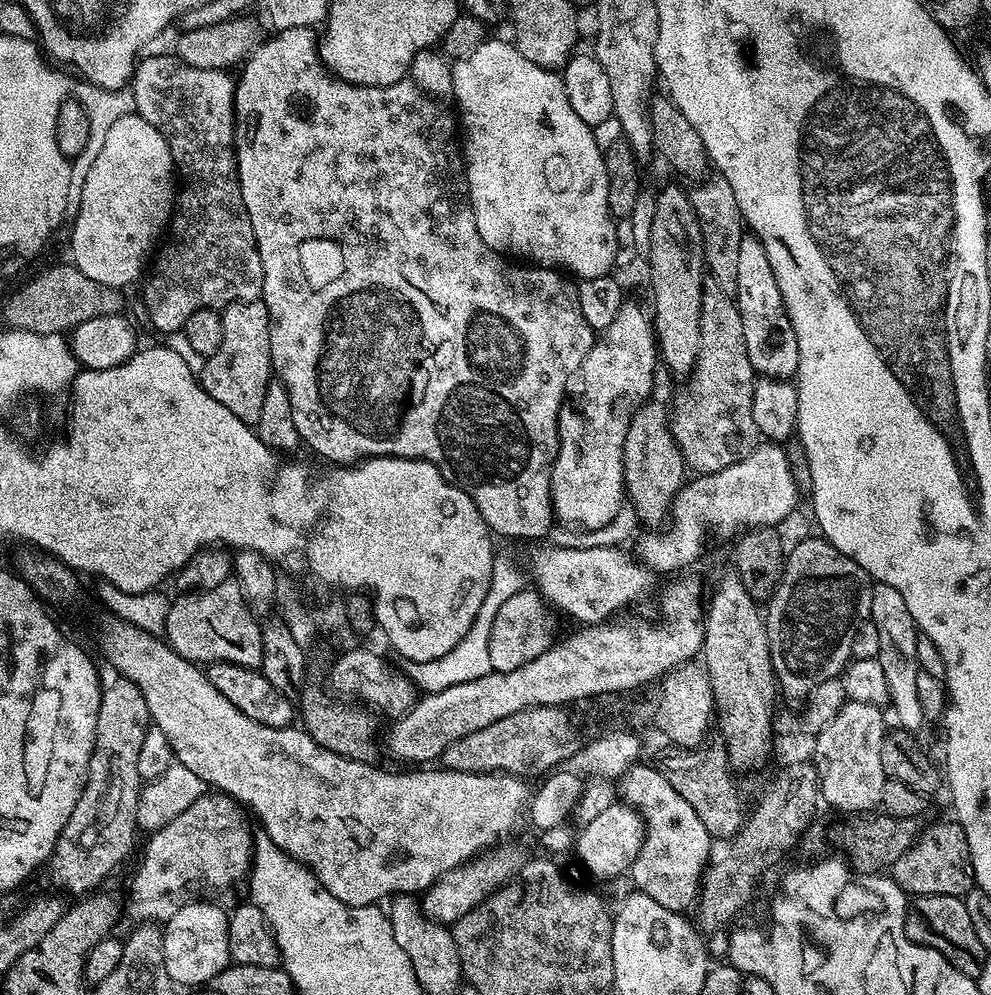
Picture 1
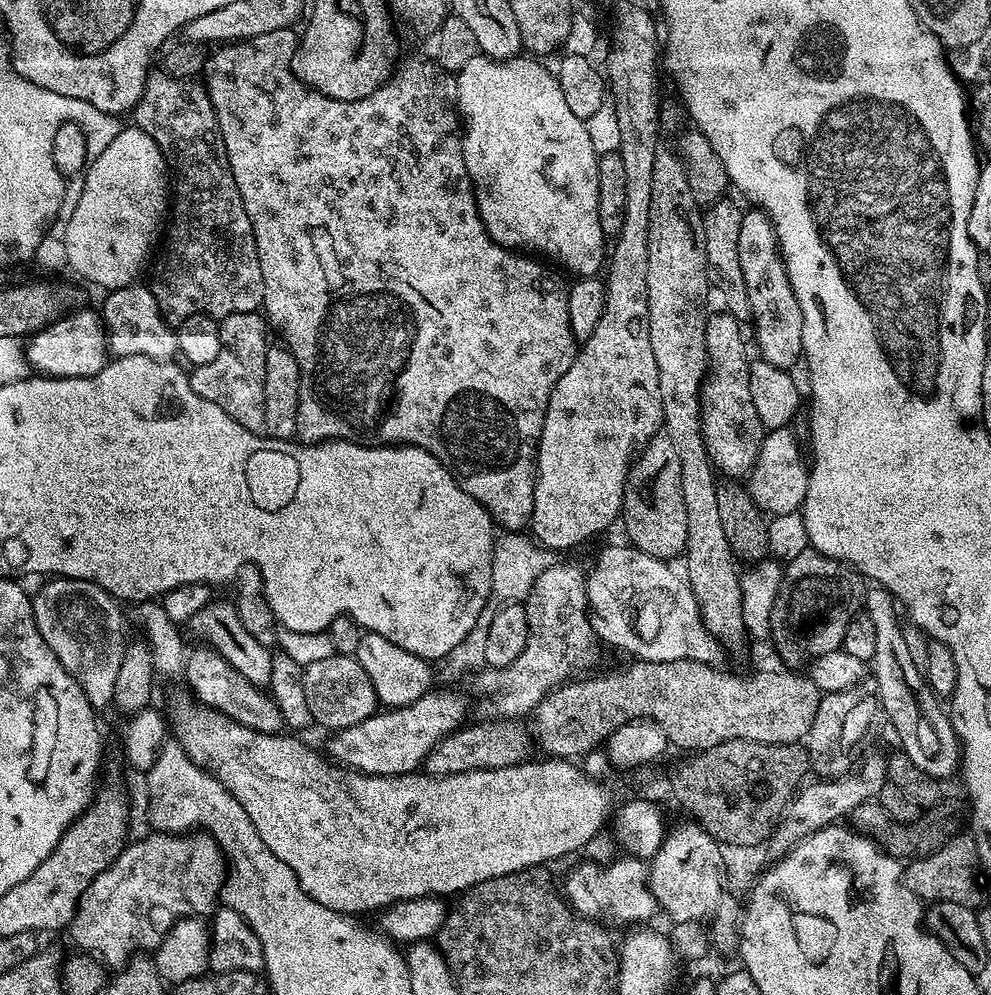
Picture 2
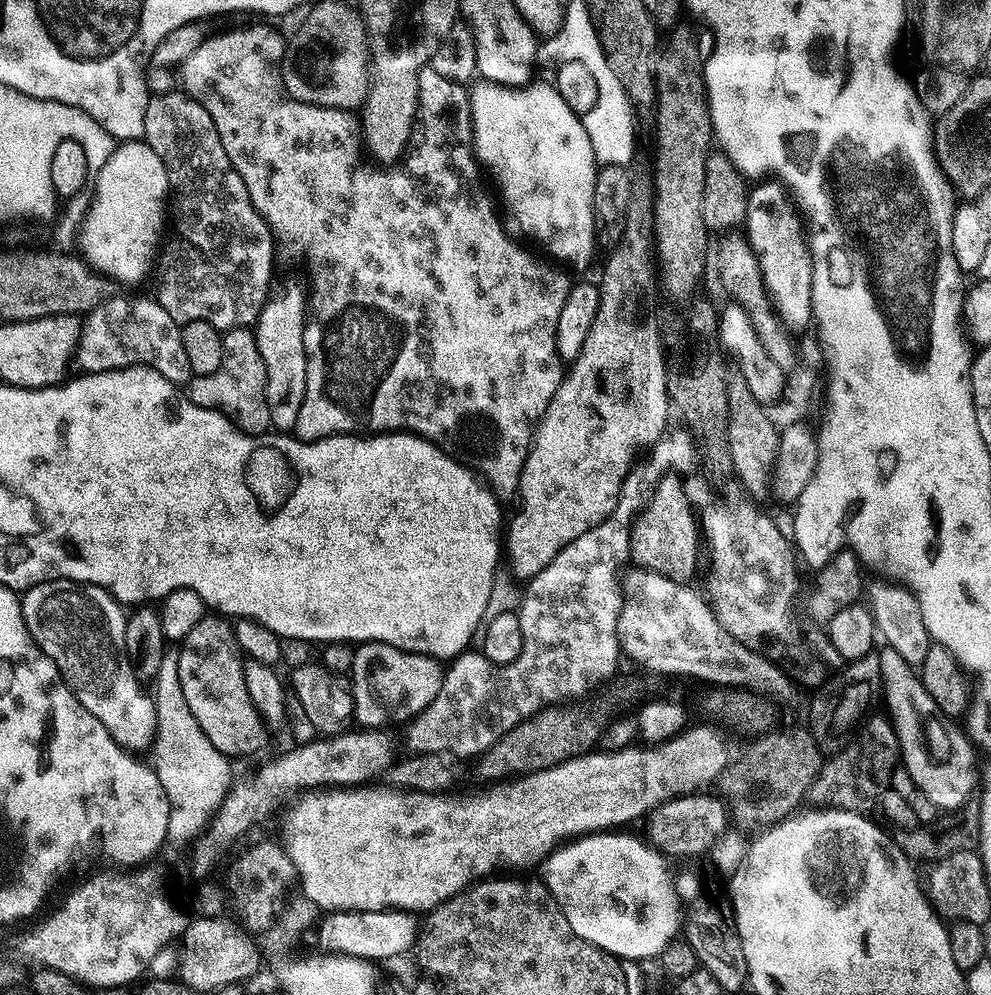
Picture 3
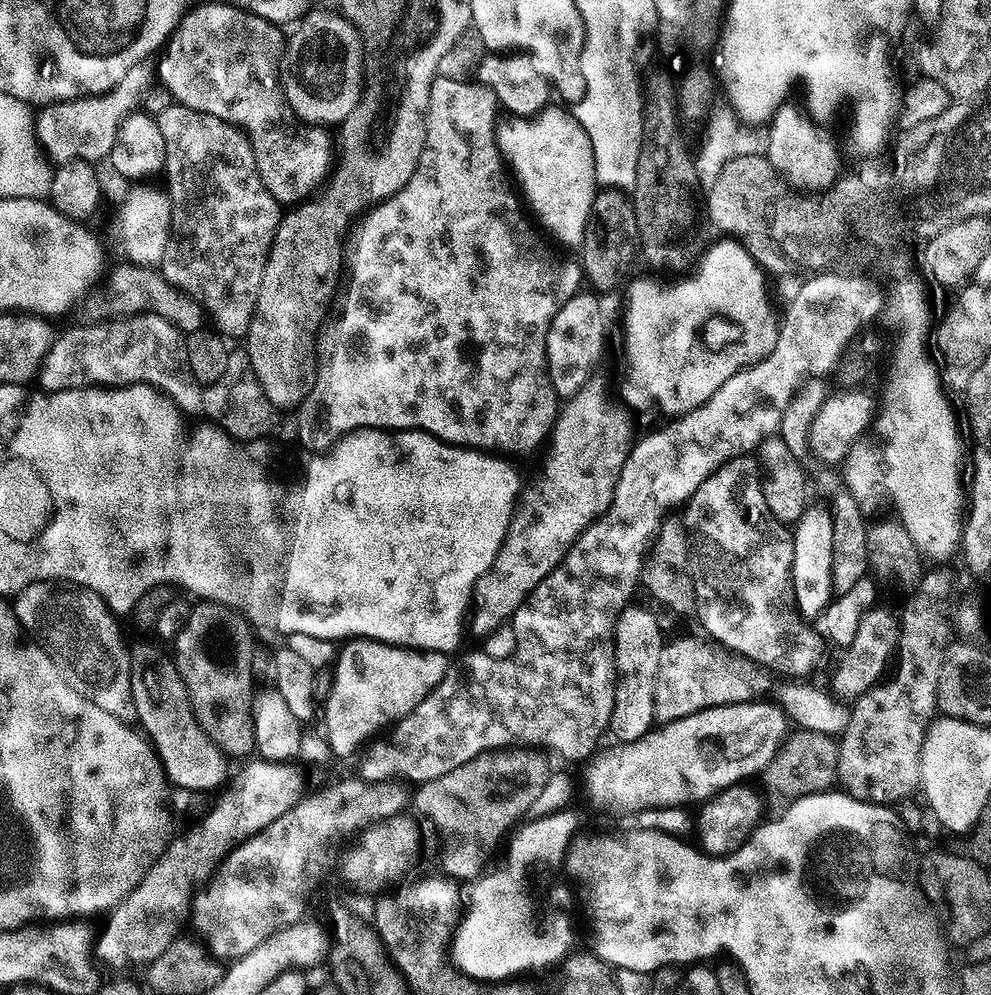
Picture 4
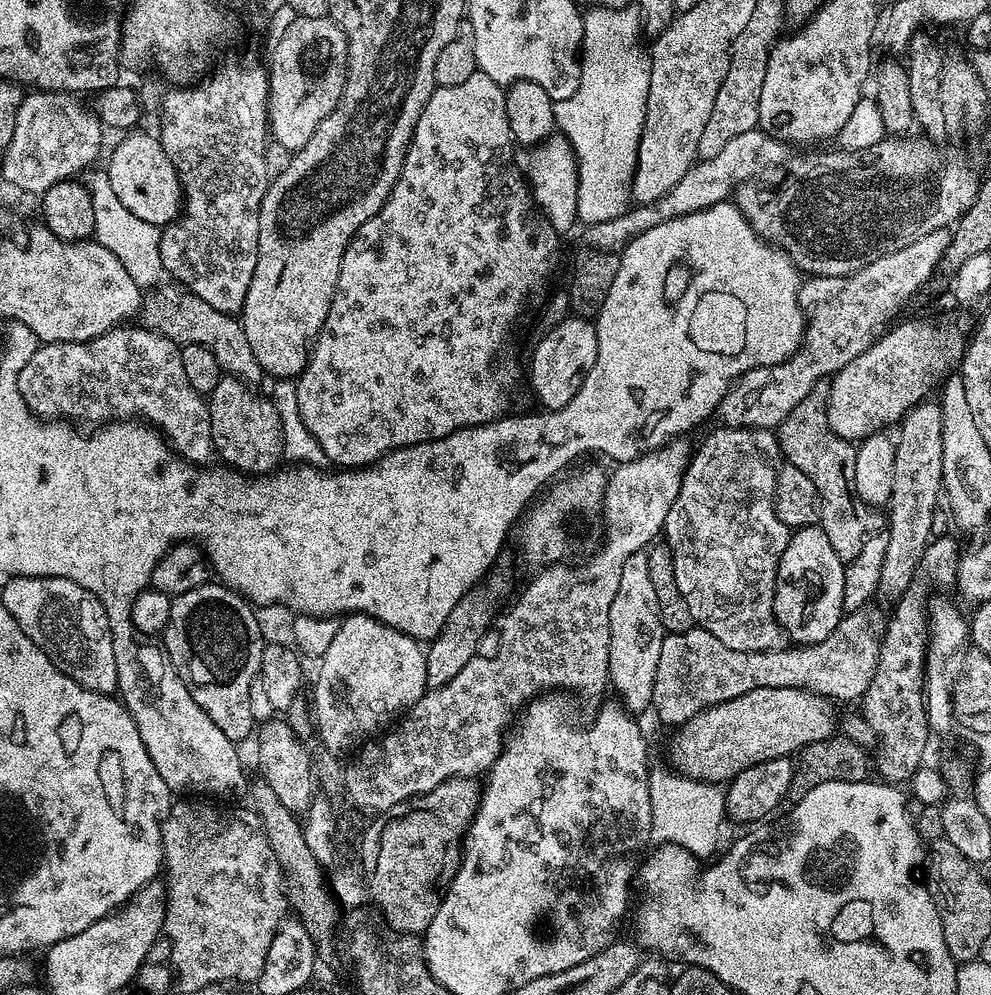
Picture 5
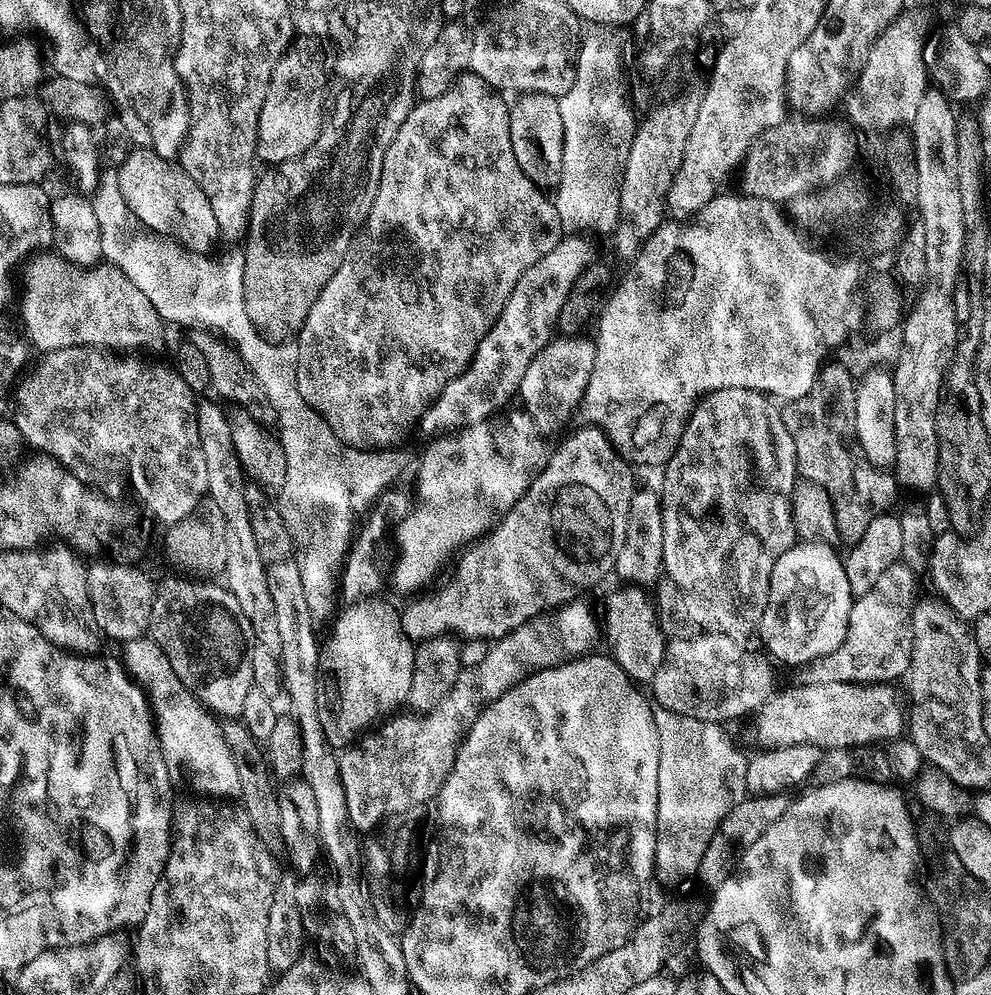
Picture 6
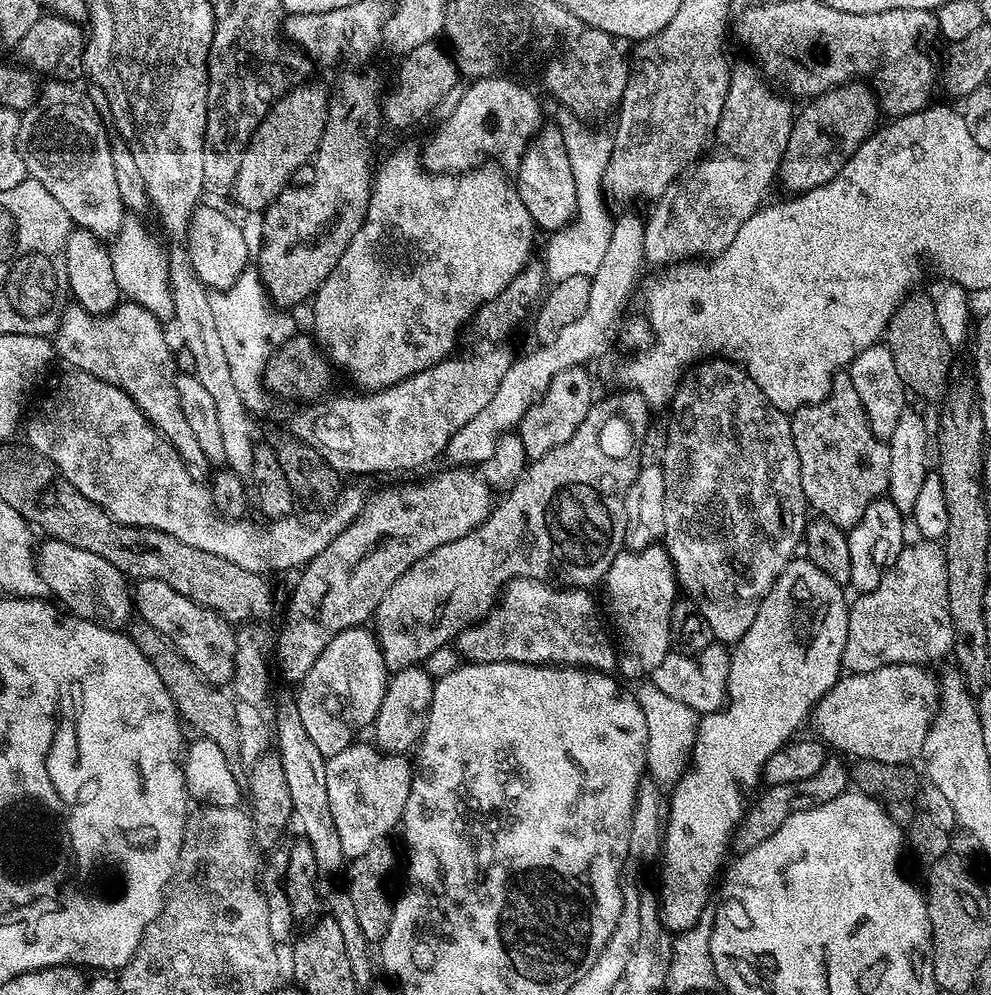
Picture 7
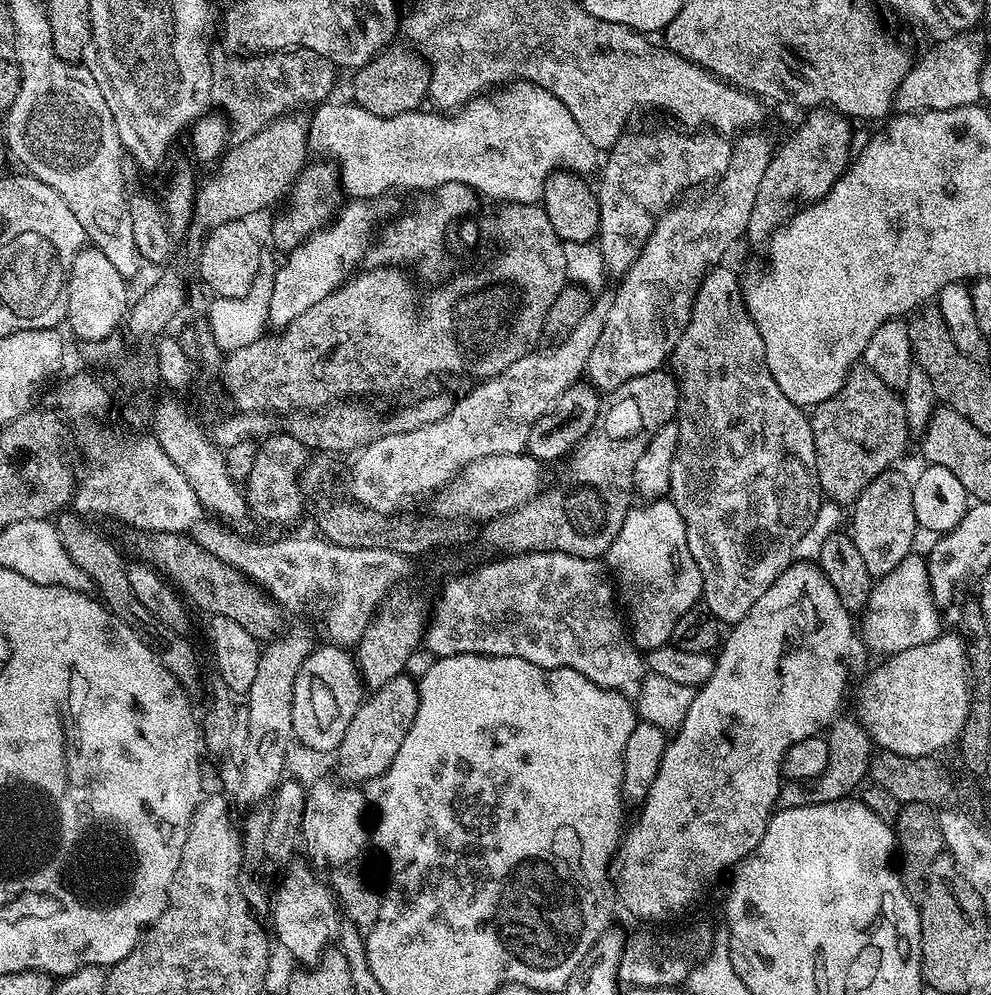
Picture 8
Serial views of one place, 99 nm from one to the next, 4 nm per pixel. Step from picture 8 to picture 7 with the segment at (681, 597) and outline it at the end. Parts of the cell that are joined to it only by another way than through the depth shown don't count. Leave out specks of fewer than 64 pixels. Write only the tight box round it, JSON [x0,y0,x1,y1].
[602,542,678,681]

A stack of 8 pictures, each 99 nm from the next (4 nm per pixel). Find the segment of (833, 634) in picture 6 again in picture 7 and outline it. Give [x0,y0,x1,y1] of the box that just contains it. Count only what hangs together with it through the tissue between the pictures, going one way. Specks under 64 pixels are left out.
[659,559,850,929]

